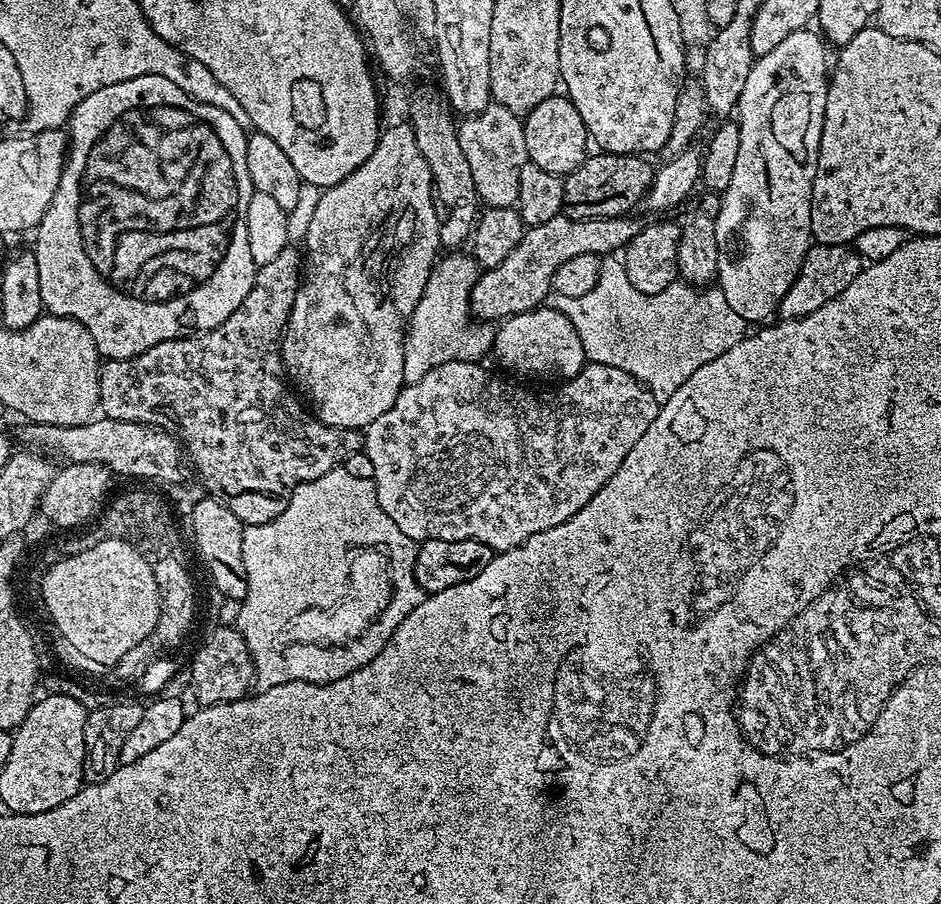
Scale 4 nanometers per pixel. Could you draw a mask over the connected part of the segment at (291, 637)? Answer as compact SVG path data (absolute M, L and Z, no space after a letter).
M343 466L331 468L322 478L314 478L310 482L300 484L292 491L290 502L278 518L265 524L249 524L242 534L242 562L246 566L246 582L248 589L243 600L239 601L234 627L240 632L242 639L247 642L248 654L254 665L254 684L257 689L263 690L270 686L278 686L282 682L310 682L311 684L329 684L343 676L349 676L354 670L369 664L386 646L386 642L394 634L406 614L414 610L414 606L421 604L426 593L418 586L414 574L416 561L417 541L406 538L390 514L382 510L378 502L376 486L366 478L353 478L346 474Z

